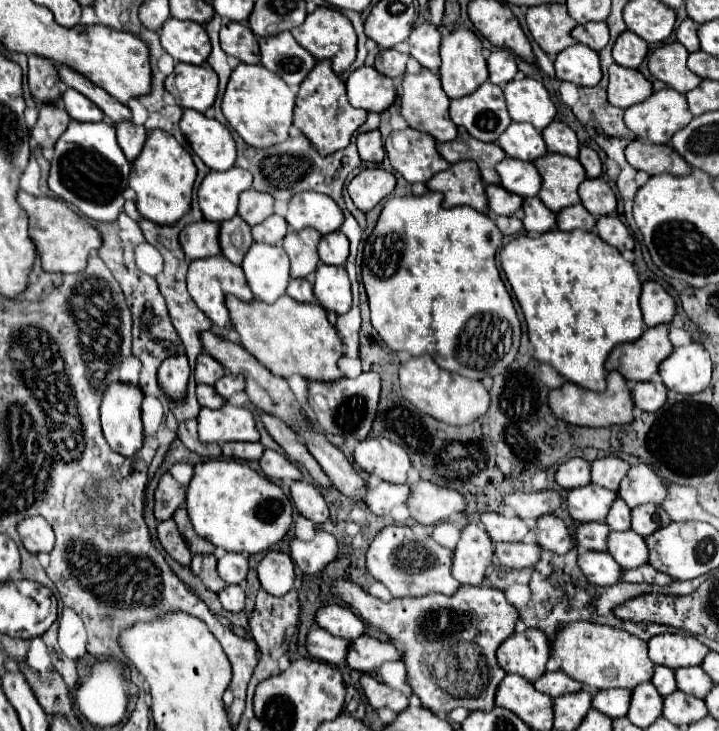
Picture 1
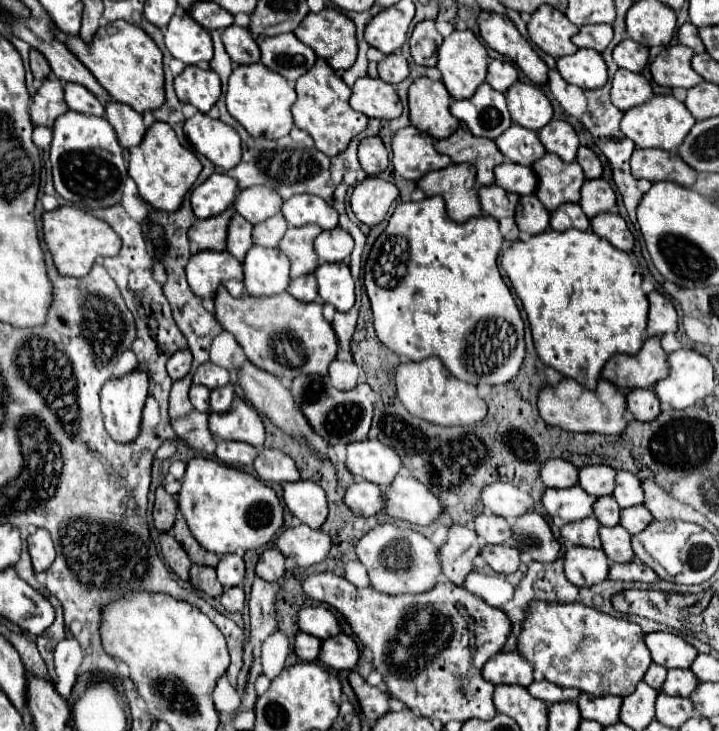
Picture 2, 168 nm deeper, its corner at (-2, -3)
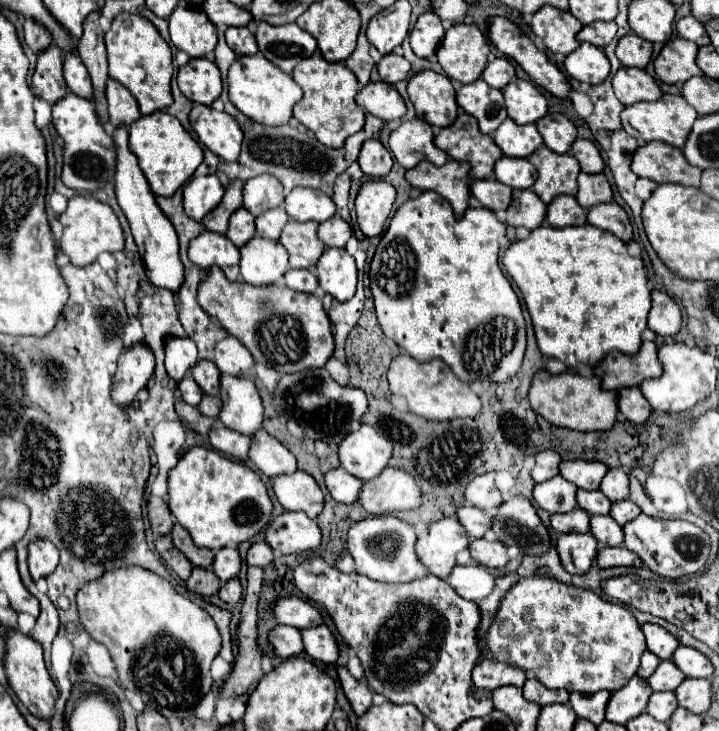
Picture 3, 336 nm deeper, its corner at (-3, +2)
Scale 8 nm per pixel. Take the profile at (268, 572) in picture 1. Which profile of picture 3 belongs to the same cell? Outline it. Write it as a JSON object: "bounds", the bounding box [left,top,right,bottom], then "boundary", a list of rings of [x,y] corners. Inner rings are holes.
{"bounds":[247,542,273,566],"boundary":[[[257,542],[257,544],[251,544],[251,548],[247,550],[247,564],[249,566],[267,566],[269,562],[273,560],[273,552],[271,548],[265,544],[265,542]]]}

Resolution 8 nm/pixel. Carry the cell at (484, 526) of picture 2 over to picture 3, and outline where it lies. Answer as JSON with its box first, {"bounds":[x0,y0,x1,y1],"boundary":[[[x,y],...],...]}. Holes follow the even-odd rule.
{"bounds":[457,506,491,538],"boundary":[[[475,506],[457,508],[457,520],[463,524],[471,538],[481,538],[491,528],[491,516]]]}

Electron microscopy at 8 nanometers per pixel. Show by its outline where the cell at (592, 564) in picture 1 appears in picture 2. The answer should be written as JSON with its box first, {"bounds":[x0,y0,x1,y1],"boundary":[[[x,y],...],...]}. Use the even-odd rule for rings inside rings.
{"bounds":[564,547,610,587],"boundary":[[[570,547],[564,555],[564,571],[570,583],[580,587],[598,585],[606,581],[610,561],[602,549],[590,547]]]}

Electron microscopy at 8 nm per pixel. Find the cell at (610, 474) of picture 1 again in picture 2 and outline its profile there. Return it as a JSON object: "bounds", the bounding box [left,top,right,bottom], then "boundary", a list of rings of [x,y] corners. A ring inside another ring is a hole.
{"bounds":[578,465,616,497],"boundary":[[[608,465],[582,467],[580,477],[578,477],[578,485],[594,497],[612,495],[612,489],[616,485],[616,469],[612,469]]]}

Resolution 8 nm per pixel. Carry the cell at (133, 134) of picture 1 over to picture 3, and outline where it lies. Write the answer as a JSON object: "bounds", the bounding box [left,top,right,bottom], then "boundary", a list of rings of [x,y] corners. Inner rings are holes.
{"bounds":[107,78,141,126],"boundary":[[[113,78],[107,80],[107,104],[109,104],[109,122],[113,126],[119,126],[119,124],[129,126],[133,120],[141,116],[137,100],[123,84],[119,84]]]}

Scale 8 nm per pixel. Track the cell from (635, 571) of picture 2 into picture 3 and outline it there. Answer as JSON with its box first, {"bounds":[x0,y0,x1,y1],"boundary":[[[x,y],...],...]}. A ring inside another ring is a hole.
{"bounds":[595,546,643,568],"boundary":[[[615,546],[615,548],[601,548],[597,550],[597,558],[595,558],[599,568],[609,568],[609,566],[641,566],[643,562],[629,552],[625,546]]]}

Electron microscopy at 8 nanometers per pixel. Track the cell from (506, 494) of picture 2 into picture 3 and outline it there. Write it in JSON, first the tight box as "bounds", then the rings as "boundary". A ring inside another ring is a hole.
{"bounds":[463,472,503,510],"boundary":[[[487,472],[487,474],[481,474],[481,476],[473,478],[473,480],[469,482],[469,486],[465,488],[463,496],[465,496],[467,502],[471,502],[473,506],[483,508],[483,510],[495,508],[495,506],[499,506],[499,504],[503,502],[499,490],[495,488],[493,472]]]}

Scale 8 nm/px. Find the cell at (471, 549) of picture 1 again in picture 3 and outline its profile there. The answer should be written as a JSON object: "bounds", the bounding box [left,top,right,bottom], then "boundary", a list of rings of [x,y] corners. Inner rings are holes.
{"bounds":[415,518,469,580],"boundary":[[[443,518],[431,522],[427,532],[417,536],[415,552],[433,576],[447,580],[451,568],[455,566],[457,552],[465,550],[469,542],[469,534],[455,518]]]}

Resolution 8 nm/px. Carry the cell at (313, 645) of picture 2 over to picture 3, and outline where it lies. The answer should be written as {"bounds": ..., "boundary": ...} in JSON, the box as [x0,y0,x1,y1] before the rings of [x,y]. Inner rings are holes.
{"bounds":[269,626,303,658],"boundary":[[[275,626],[269,632],[269,644],[273,646],[273,654],[279,658],[291,658],[299,656],[303,652],[301,632],[293,626]]]}

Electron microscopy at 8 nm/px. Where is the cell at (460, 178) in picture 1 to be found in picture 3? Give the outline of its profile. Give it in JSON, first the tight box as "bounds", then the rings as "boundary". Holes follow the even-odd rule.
{"bounds":[405,160,469,218],"boundary":[[[449,160],[445,166],[437,168],[429,162],[417,164],[413,170],[407,170],[405,178],[411,186],[419,190],[435,190],[445,200],[449,200],[457,218],[469,208],[469,164]]]}

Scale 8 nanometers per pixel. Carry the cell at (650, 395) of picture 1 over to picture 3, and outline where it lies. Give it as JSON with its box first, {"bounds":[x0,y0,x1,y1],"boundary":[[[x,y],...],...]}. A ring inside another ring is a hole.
{"bounds":[617,388,651,424],"boundary":[[[623,388],[619,392],[617,406],[619,412],[625,416],[625,420],[631,424],[645,424],[645,420],[651,414],[651,406],[645,400],[645,396],[639,392],[639,388]]]}

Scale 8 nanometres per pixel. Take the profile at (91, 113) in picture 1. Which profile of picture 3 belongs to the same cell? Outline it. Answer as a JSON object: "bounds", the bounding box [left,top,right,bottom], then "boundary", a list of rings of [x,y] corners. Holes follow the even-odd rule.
{"bounds":[63,52,93,100],"boundary":[[[65,52],[63,74],[65,74],[65,82],[71,92],[75,92],[77,96],[87,98],[87,100],[93,98],[93,86],[91,86],[89,72],[87,72],[85,64],[79,60],[77,52]]]}

